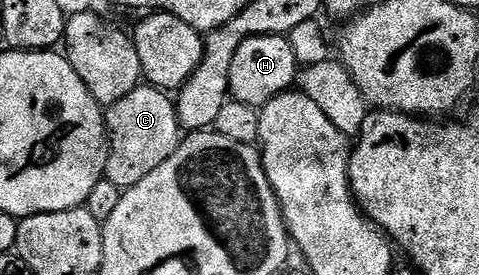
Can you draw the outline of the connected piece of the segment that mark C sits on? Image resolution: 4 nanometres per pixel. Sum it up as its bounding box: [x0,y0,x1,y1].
[104,83,183,191]

